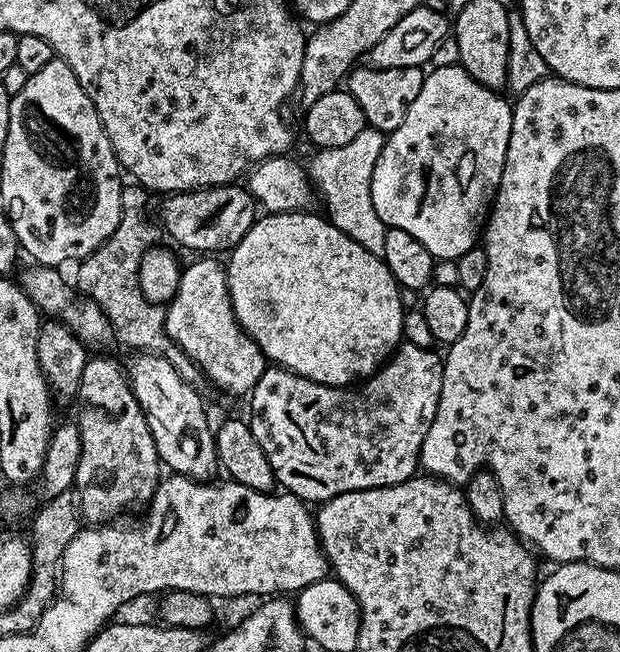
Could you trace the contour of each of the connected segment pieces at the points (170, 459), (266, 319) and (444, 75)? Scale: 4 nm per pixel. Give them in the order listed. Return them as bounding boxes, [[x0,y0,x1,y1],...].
[[126,352,218,482],[226,211,406,386],[372,63,512,261]]

